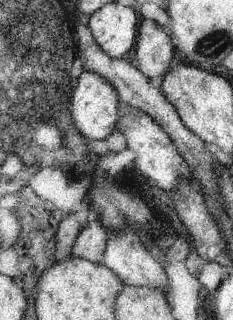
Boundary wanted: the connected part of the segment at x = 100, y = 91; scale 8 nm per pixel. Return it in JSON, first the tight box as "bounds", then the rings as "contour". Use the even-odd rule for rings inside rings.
{"bounds":[70,71,122,141],"contour":[[[92,71],[80,73],[78,83],[72,89],[72,97],[70,97],[70,115],[72,115],[72,125],[82,133],[84,139],[106,141],[110,133],[116,129],[116,123],[120,119],[120,107],[122,103],[116,89],[102,75]]]}

